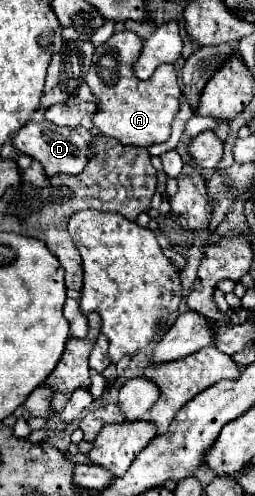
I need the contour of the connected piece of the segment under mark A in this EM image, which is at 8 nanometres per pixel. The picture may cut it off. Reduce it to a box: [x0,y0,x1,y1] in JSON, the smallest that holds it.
[86,30,180,148]

